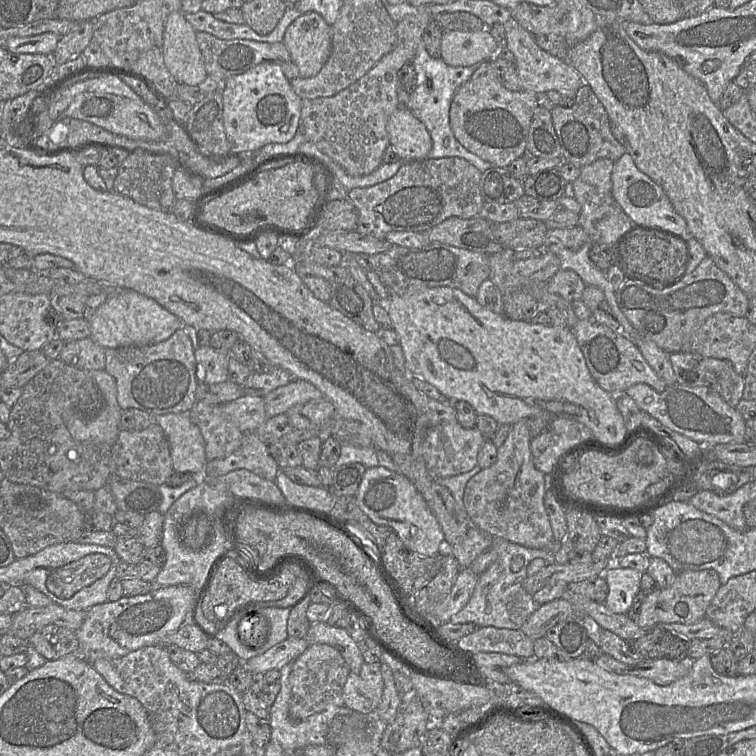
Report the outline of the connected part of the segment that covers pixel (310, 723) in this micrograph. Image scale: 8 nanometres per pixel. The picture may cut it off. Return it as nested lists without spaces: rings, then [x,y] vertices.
[[[293,661],[284,665],[280,671],[280,691],[274,703],[269,708],[268,723],[271,727],[271,740],[280,744],[287,752],[302,751],[303,748],[310,745],[324,745],[326,744],[326,734],[328,731],[329,723],[336,717],[344,714],[350,714],[352,711],[346,706],[328,706],[324,711],[313,714],[301,721],[292,721],[289,718],[289,702],[291,698],[291,688],[289,684],[289,674],[293,666]]]

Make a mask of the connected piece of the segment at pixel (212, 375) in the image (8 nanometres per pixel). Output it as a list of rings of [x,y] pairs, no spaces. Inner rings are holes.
[[[210,345],[195,350],[196,377],[199,383],[216,384],[228,380],[230,353],[219,352]]]

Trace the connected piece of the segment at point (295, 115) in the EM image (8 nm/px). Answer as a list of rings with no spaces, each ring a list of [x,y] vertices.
[[[260,63],[223,82],[222,117],[231,154],[255,151],[269,143],[290,141],[299,125],[302,99],[294,92],[282,68]]]

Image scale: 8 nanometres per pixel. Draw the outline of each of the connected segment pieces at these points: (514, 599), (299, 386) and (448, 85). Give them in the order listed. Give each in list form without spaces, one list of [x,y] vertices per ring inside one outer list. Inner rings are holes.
[[[493,538],[491,548],[497,551],[498,559],[478,576],[477,585],[469,602],[463,609],[454,614],[449,622],[453,624],[473,623],[478,627],[491,626],[518,630],[528,617],[539,608],[539,605],[533,600],[533,595],[523,588],[523,581],[528,577],[527,569],[530,562],[536,558],[542,558],[547,563],[553,563],[557,560],[549,550],[526,548],[502,538]],[[518,556],[524,559],[524,564],[520,571],[513,573],[511,561]]]
[[[292,380],[264,396],[268,417],[273,417],[301,403],[322,398],[323,393],[312,383],[305,380]]]
[[[421,40],[412,63],[417,74],[417,85],[409,95],[410,110],[425,125],[431,136],[432,149],[428,154],[428,158],[460,157],[467,160],[482,173],[494,167],[491,163],[468,151],[455,138],[449,118],[450,105],[458,88],[471,77],[482,62],[472,66],[449,66],[442,58],[432,58]]]

